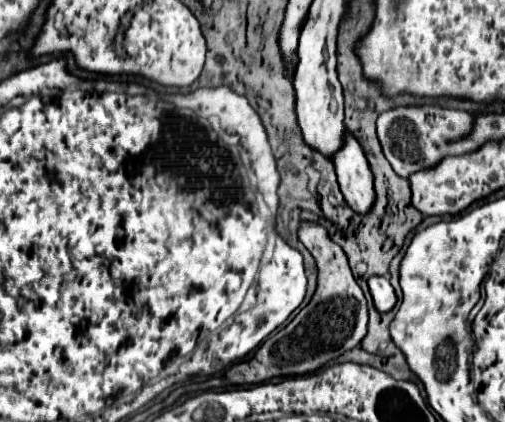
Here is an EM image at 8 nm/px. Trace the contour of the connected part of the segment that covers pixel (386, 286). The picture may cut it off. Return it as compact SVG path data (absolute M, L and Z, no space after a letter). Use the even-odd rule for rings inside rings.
M371 276L371 278L367 280L367 284L369 284L369 290L371 290L371 298L373 298L375 308L377 308L381 314L389 312L389 310L395 306L395 302L397 302L395 292L393 292L389 280L383 278L383 276Z

